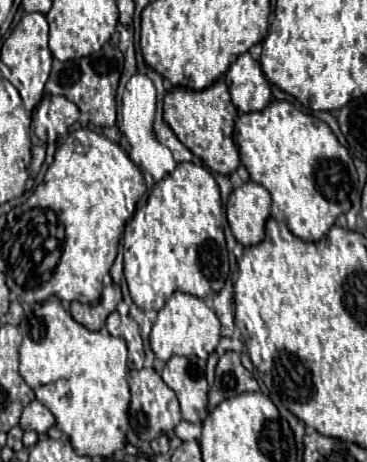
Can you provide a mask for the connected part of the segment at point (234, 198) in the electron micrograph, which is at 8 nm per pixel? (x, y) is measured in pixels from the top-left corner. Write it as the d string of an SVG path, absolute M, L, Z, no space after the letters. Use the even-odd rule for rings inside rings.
M247 181L233 189L227 201L227 221L235 239L241 245L259 243L259 239L263 239L263 227L269 211L271 195L263 185Z

